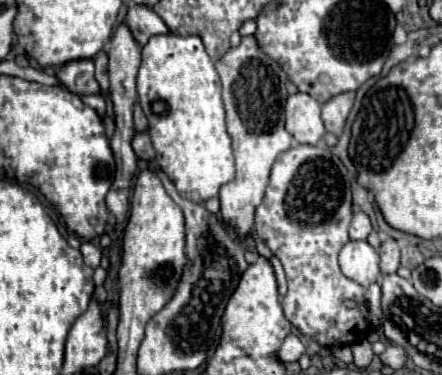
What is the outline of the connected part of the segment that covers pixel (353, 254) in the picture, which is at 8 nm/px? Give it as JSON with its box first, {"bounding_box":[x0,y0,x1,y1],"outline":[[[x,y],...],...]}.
{"bounding_box":[340,242,380,288],"outline":[[[346,242],[340,250],[340,268],[342,274],[360,286],[368,288],[370,284],[378,282],[380,268],[378,268],[378,252],[368,242]]]}

